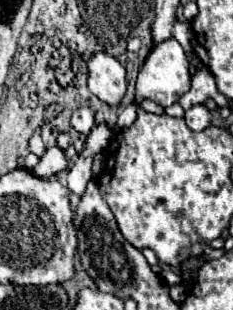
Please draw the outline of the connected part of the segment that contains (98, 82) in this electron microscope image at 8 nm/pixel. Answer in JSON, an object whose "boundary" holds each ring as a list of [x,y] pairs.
{"boundary":[[[100,51],[88,59],[88,89],[108,105],[120,105],[126,93],[126,69],[122,63]]]}

